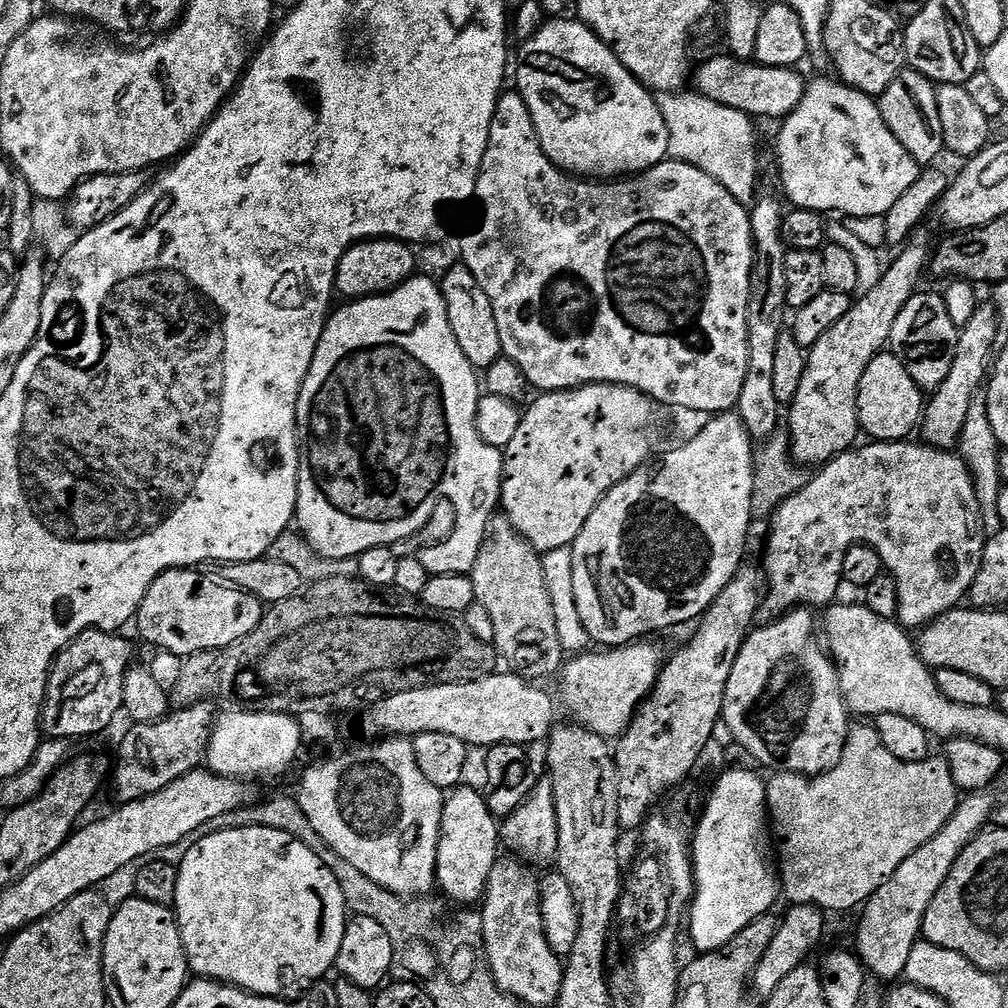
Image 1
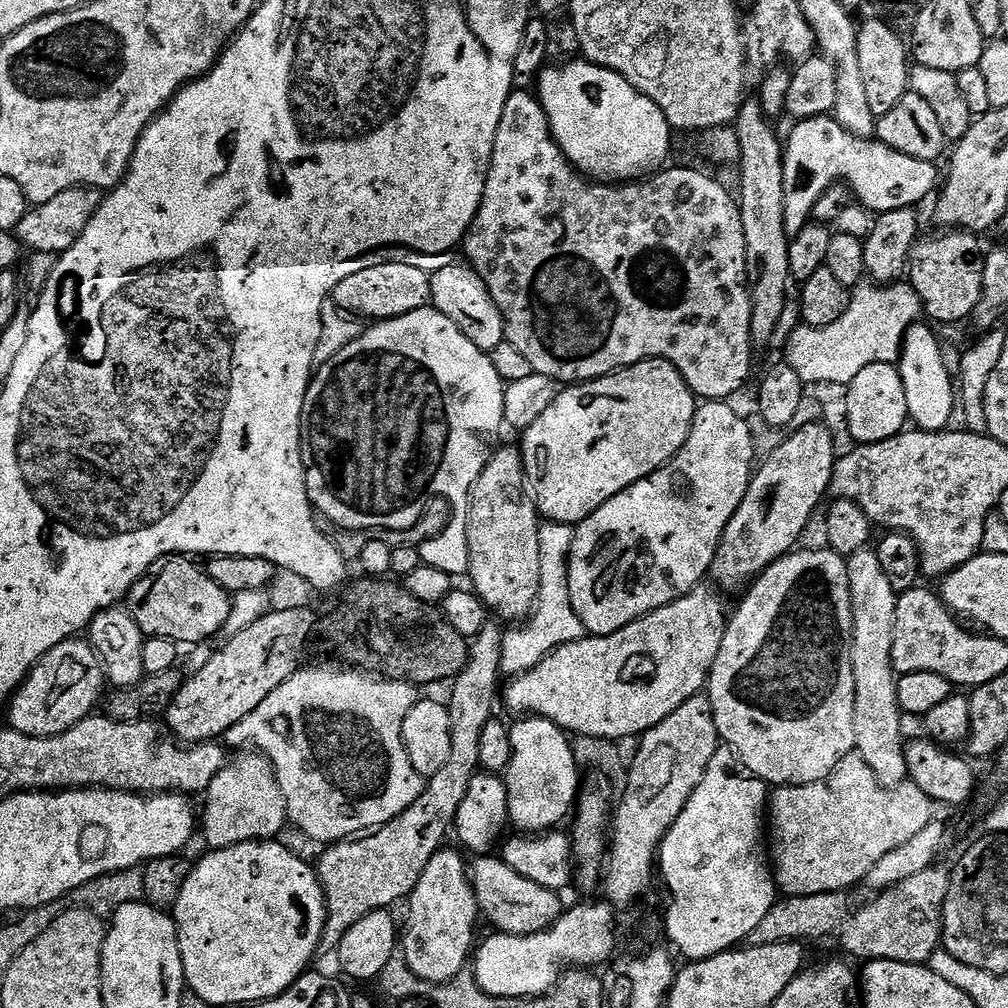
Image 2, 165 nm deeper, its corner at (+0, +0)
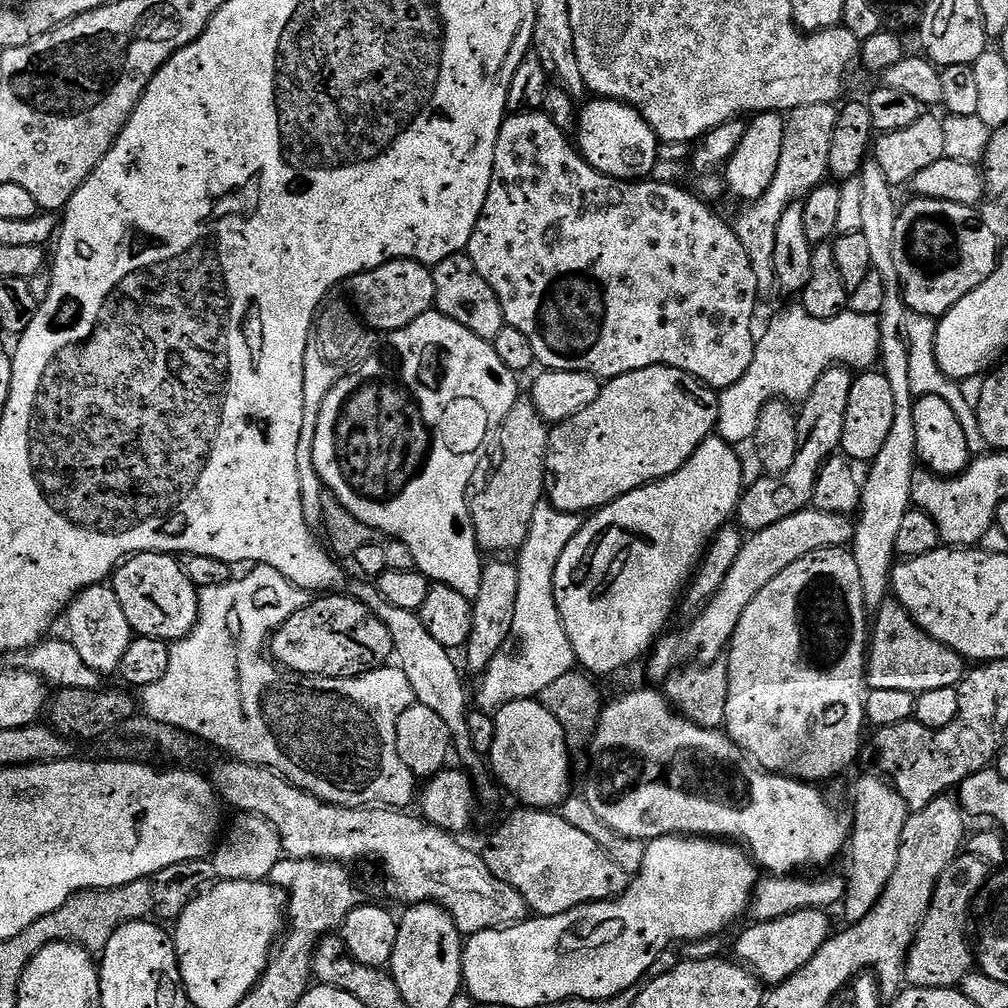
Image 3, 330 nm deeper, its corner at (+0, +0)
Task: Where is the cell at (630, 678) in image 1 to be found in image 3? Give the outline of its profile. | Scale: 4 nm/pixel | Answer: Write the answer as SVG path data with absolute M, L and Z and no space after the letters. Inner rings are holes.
M815 506L806 507L798 514L790 514L782 518L782 522L774 522L774 526L766 526L761 532L751 533L722 586L708 599L703 609L693 615L696 617L692 625L681 632L669 631L656 641L646 660L649 678L664 682L681 666L693 662L708 665L723 657L732 643L732 635L742 614L746 614L746 606L750 606L756 595L766 590L766 586L770 586L770 582L774 582L774 578L778 578L786 566L794 566L798 558L806 558L806 554L814 554L823 548L851 545L855 534L856 524L849 517L819 512Z

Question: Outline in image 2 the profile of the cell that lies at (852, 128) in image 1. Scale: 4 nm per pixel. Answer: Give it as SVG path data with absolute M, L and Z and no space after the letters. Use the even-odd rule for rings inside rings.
M831 115L797 120L783 145L784 150L784 222L789 238L799 237L809 227L814 202L831 184L845 183L853 197L868 212L879 214L903 208L915 209L928 195L937 191L942 172L930 160L898 154L890 146L873 138L863 140L850 130L842 130Z

